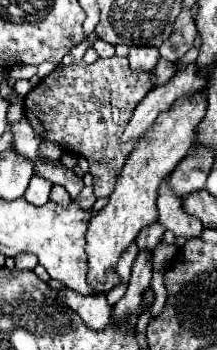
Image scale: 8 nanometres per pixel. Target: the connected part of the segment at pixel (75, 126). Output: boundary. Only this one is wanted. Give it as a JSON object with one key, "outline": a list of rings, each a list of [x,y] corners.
{"outline":[[[125,57],[97,59],[91,65],[57,65],[25,97],[23,111],[41,139],[53,141],[65,147],[65,151],[87,157],[95,197],[109,197],[121,167],[133,149],[133,143],[121,143],[121,131],[125,129],[125,123],[129,123],[133,107],[137,107],[151,89],[153,73],[133,73]]]}

